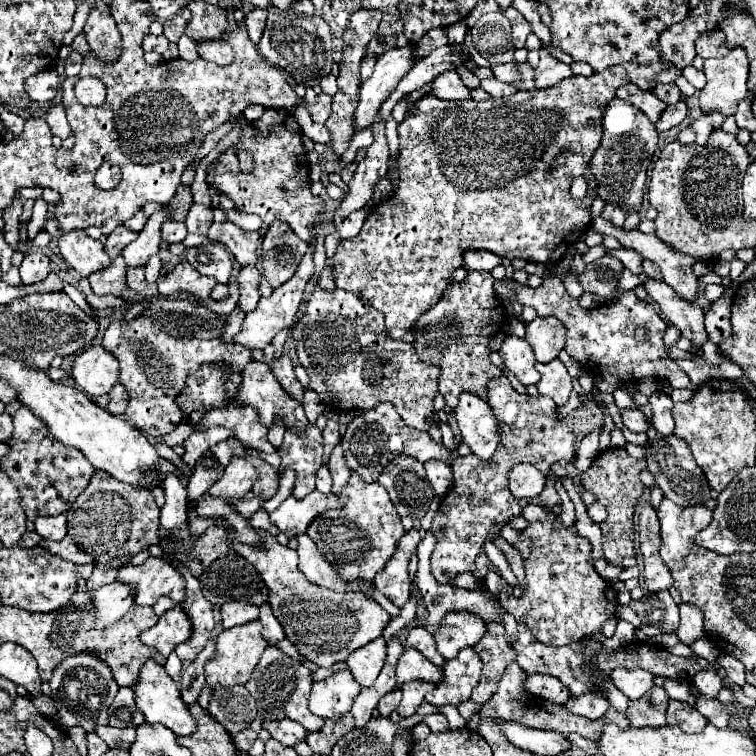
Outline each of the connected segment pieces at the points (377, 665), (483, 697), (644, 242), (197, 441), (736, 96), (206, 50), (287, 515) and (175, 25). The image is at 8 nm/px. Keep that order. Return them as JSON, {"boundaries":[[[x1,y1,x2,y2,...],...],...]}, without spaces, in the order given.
{"boundaries":[[[377,637,375,641,371,641,369,645,355,649,349,657,347,657,347,665,355,677,355,681,361,687,371,687,373,681,377,679,379,671,385,665,385,639]],[[501,621,487,623,485,637,473,649,483,661,483,673,479,685,471,693,471,699,477,703,485,703,497,691,497,683,505,673,507,665,517,661,517,653,505,641,505,627]],[[601,215,595,217,595,219,591,221,591,227,593,227,595,231,603,233,603,235,611,235,611,237,619,239,621,245,627,247,627,249,635,249,635,251,639,251,645,259,653,261,653,263,661,269,661,273,663,273,663,281,665,281,667,285,671,285,679,297,685,297,687,301,695,301,695,295,697,295,697,291,699,291,699,287,697,287,699,283,697,283,697,277,695,277,693,271,691,271,691,265,695,263,693,257,685,257,685,255,681,255,681,253,675,253,669,245,661,243,661,241,657,239,657,235,653,235,653,233,647,235,647,233,641,233,639,229,625,231,623,227,613,225,609,219,605,219,605,217,601,217]],[[213,427,207,431,194,431,183,443,185,453,183,453,182,460,190,470,193,470,201,455,223,439,228,439,231,436,233,436,233,432,224,427]],[[735,47,723,59,705,59,703,73,707,77,705,87,699,91,703,111,719,111,725,117,735,115,737,103,749,99,749,61,745,49]],[[225,39,219,43,199,43,199,55,217,65,233,63,233,49]],[[313,491,303,499,289,495,271,513,271,521,279,527,279,531,287,533,289,537,295,537,297,533,303,533,309,527,309,521,313,521,313,517,317,517,325,509,337,509,337,507,341,507,341,501,333,493,323,495,319,491]],[[175,15,175,17,171,17,169,21,165,21,163,23,163,35,169,39,169,49,163,53,163,57,165,59,175,59,177,57,177,41,179,41,179,37,183,35,183,29,185,29,185,19,181,17,181,15]]]}

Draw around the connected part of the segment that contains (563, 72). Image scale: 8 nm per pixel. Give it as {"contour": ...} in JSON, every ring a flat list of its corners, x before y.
{"contour":[[541,49,541,61,539,67,535,69,535,85,537,89,547,89,557,85,563,79,569,79,573,73,569,69,569,65,563,65,559,61,555,61,547,49]]}

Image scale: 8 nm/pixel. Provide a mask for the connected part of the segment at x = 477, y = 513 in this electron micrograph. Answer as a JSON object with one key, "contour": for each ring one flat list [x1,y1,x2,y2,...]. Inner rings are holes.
{"contour":[[495,377,487,385,489,405,499,421,501,439,495,455,489,461,481,461,479,457,457,457,453,461,453,483,449,493,441,499,439,511,433,519,431,531,437,537,435,551,431,555,431,571,439,583,449,583,457,573,471,571,477,577,485,577,489,569,495,565,487,559,483,551,483,541,493,539,499,529,513,515,521,515,521,509,527,503,535,503,541,507,553,507,559,511,559,495,555,491,555,477,549,473,551,465,559,463,561,467,569,467,575,461,575,435,569,431,563,417,557,415,557,405,549,401,549,397,529,397,517,393,507,377],[517,463,531,463,545,475,545,487,541,495,533,499,517,499,511,495,507,481,509,471]]}

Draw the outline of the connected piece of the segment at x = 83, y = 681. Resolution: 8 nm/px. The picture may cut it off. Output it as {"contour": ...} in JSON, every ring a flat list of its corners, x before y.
{"contour":[[81,651,65,657,55,669,51,679,51,699,57,705,57,715,63,727,81,725,85,731,95,731,95,725,107,725,107,707,117,695,119,685,111,673,111,667,101,661,93,651]]}

